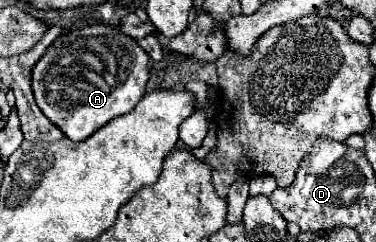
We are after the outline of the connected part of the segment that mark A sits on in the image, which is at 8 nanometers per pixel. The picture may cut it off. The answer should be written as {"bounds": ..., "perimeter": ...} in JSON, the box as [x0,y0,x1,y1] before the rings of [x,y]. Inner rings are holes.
{"bounds":[32,25,150,141],"perimeter":[[[88,25],[60,35],[32,69],[32,89],[42,113],[70,139],[84,141],[108,121],[132,111],[148,83],[150,57],[112,25]]]}

